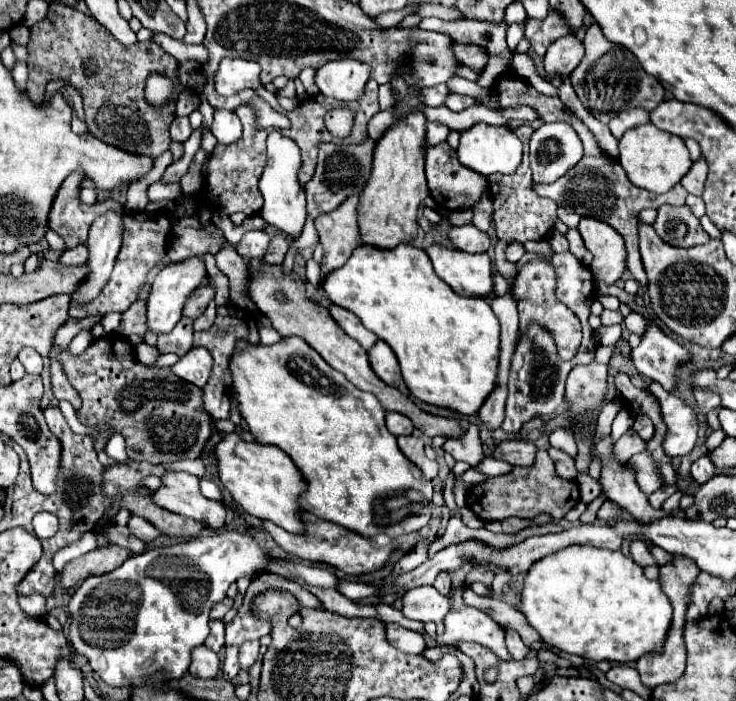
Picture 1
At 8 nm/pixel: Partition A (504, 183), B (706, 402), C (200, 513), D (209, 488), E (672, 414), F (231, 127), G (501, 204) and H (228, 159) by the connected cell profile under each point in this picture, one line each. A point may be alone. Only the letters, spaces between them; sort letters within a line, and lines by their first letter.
A G
B
C
D
E
F
H

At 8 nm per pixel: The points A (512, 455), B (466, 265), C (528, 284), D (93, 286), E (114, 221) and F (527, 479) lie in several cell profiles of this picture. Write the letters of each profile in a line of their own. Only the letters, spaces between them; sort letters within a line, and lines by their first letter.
A
B
C
D E
F

